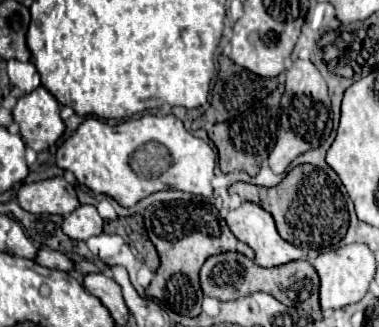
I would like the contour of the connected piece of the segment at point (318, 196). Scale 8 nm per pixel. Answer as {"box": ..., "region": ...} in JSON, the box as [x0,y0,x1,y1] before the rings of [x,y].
{"box":[229,166,349,250],"region":[[[295,166],[277,186],[263,188],[247,182],[235,182],[229,188],[231,194],[239,194],[241,200],[249,200],[273,214],[277,232],[283,240],[305,250],[325,250],[337,246],[349,228],[349,212],[339,186],[317,166]]]}

